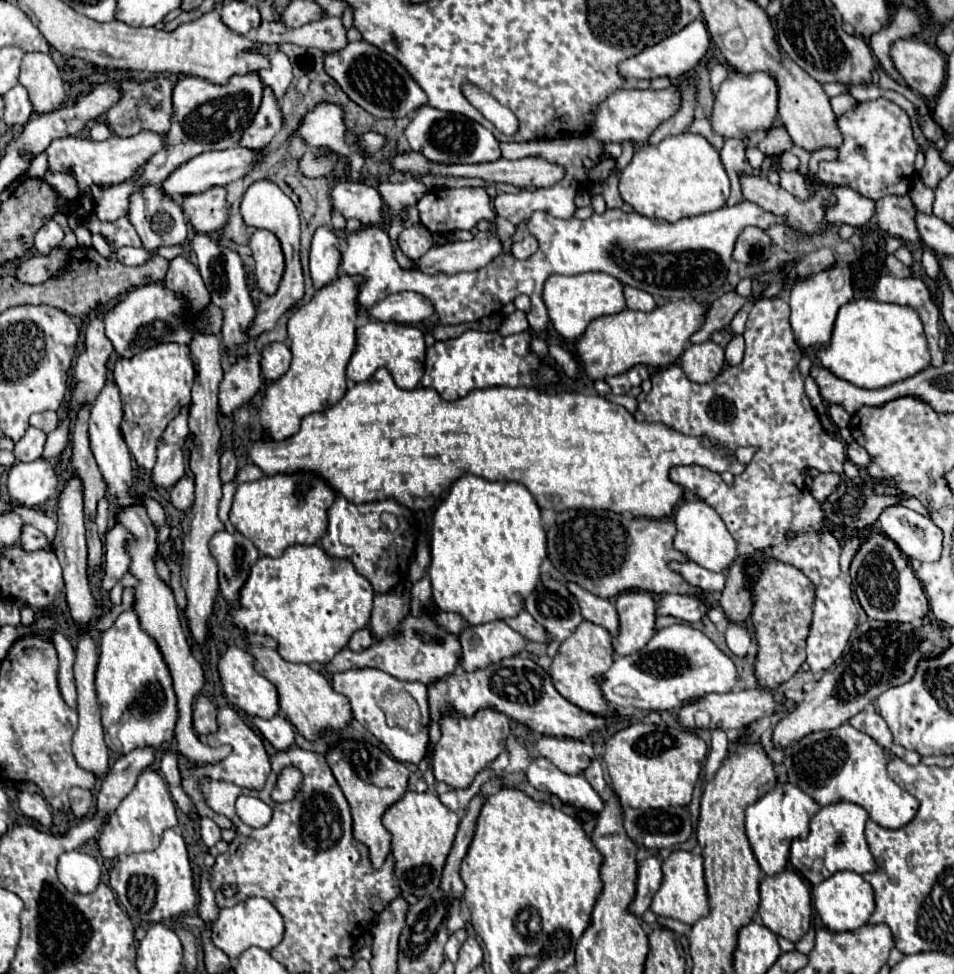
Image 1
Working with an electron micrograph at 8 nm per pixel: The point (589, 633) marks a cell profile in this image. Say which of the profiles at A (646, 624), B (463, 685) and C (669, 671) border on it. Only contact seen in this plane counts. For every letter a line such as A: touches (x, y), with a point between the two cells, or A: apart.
A: touches (612, 646)
B: touches (574, 703)
C: touches (600, 688)

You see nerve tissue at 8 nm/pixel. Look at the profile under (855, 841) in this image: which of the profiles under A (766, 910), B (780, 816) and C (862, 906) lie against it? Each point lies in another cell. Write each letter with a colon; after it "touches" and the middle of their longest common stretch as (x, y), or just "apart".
A: touches (801, 876)
B: touches (801, 838)
C: touches (837, 872)

